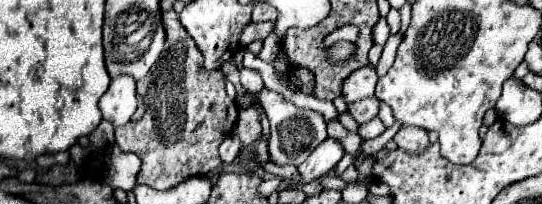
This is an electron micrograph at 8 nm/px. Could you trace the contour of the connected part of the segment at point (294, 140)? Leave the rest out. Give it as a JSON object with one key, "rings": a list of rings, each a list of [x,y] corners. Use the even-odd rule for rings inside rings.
{"rings":[[[262,89],[260,93],[254,93],[254,95],[262,103],[266,115],[270,119],[270,159],[274,165],[298,167],[312,153],[312,149],[328,137],[326,123],[320,113],[298,109],[292,103],[284,101],[276,91],[270,91],[270,89]]]}

